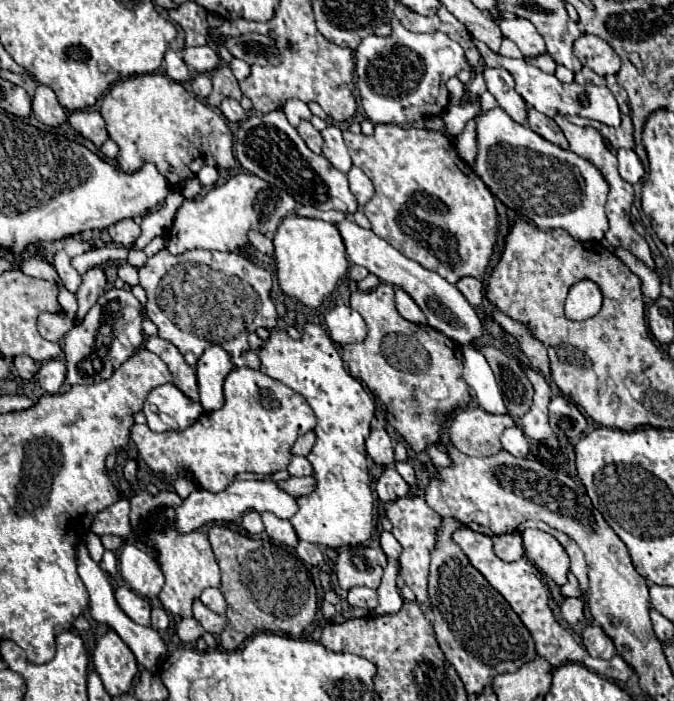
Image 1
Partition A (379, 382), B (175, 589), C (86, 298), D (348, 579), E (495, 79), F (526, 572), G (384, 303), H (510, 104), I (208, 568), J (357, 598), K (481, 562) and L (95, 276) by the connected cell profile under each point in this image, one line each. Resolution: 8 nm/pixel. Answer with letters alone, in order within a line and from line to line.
A G
B I
C L
D
E H
F K
J

